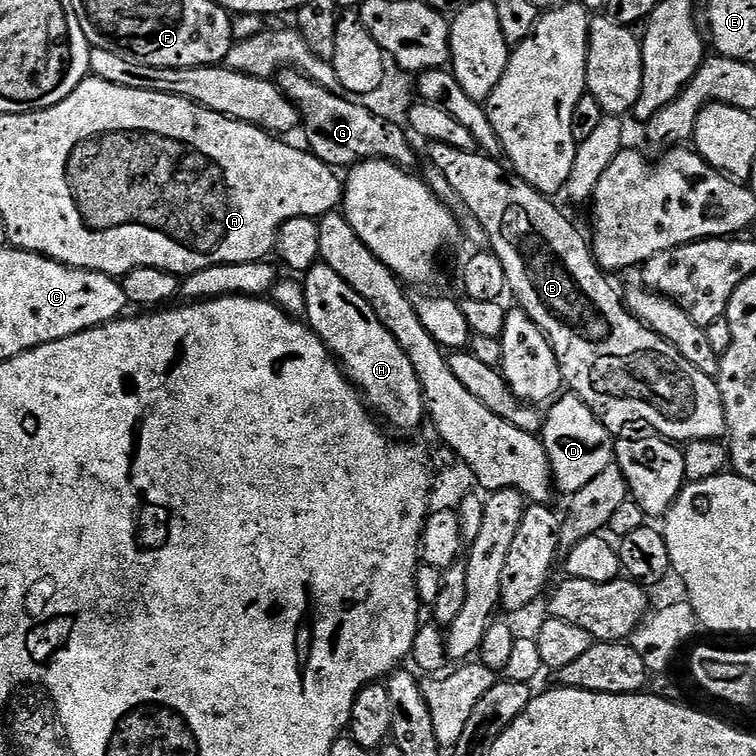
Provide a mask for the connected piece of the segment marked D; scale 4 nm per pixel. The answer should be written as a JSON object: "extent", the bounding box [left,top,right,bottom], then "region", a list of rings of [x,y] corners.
{"extent":[538,394,614,494],"region":[[[571,394],[564,395],[551,401],[552,409],[549,410],[548,416],[546,412],[543,417],[538,437],[548,455],[555,487],[560,492],[571,494],[582,490],[582,486],[586,486],[586,482],[590,482],[590,478],[594,478],[602,470],[613,467],[614,436],[588,409],[587,404],[583,404]]]}

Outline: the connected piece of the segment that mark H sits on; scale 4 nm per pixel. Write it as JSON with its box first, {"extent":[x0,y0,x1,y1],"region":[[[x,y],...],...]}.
{"extent":[302,262,425,432],"region":[[[323,262],[313,264],[304,272],[302,283],[308,327],[328,347],[365,405],[381,421],[388,420],[389,426],[400,432],[425,423],[425,400],[418,375],[393,334],[378,320],[370,303]]]}

